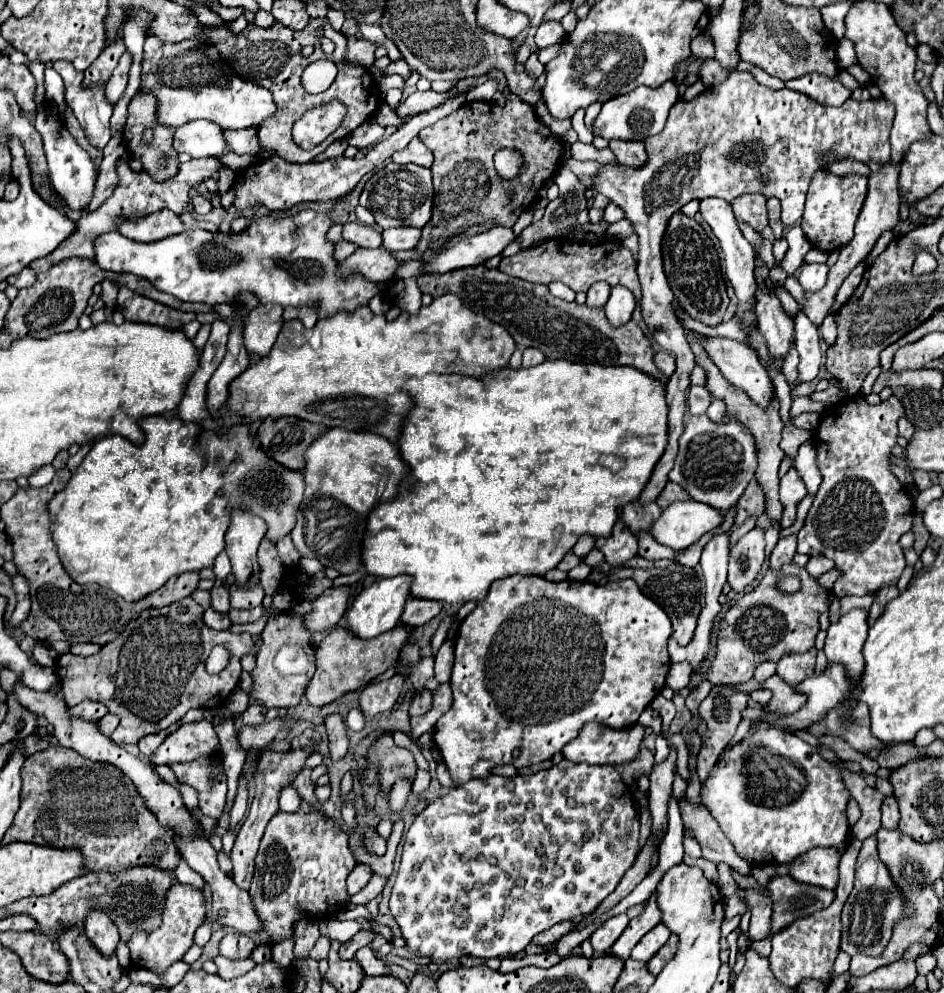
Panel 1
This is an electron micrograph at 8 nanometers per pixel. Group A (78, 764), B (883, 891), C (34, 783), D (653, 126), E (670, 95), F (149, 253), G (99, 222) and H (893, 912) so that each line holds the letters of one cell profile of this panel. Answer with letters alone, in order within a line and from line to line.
A C
B H
D E
F
G

